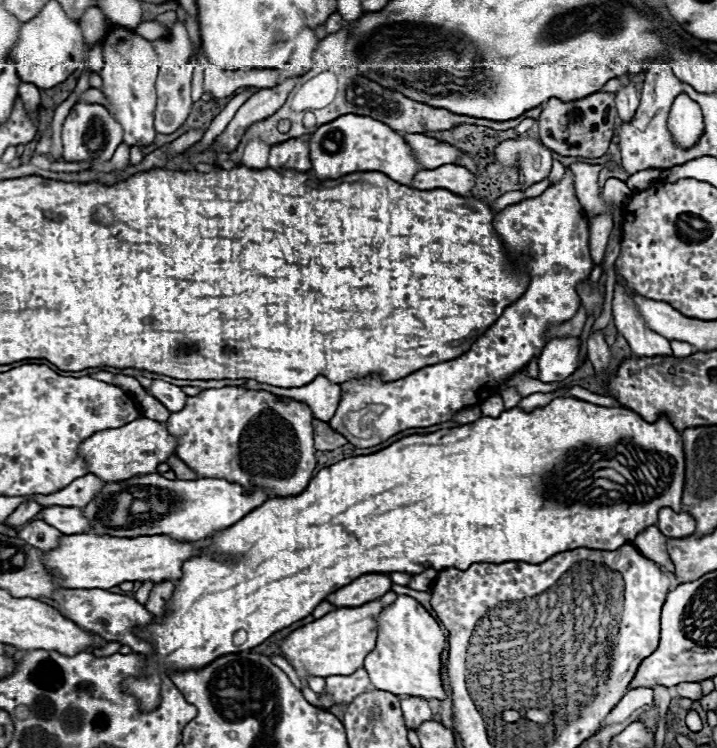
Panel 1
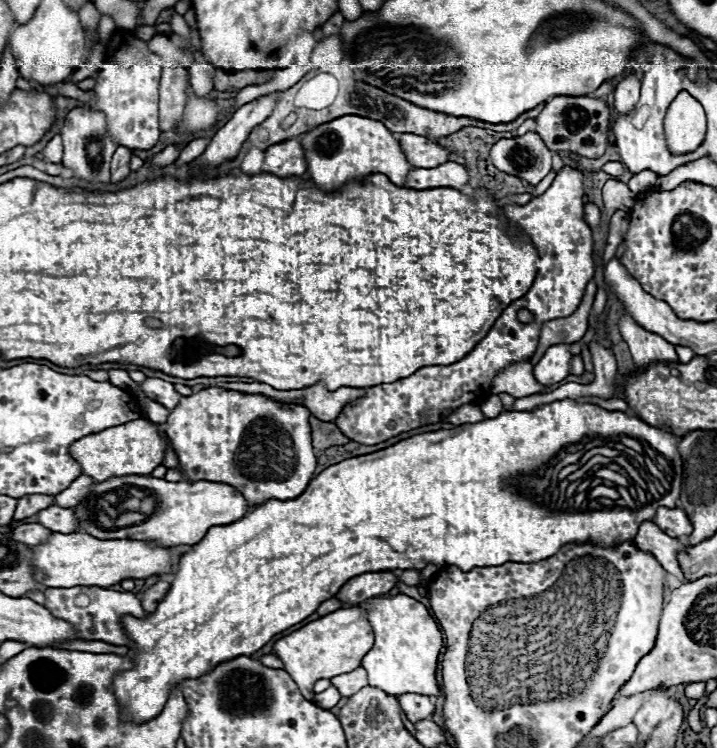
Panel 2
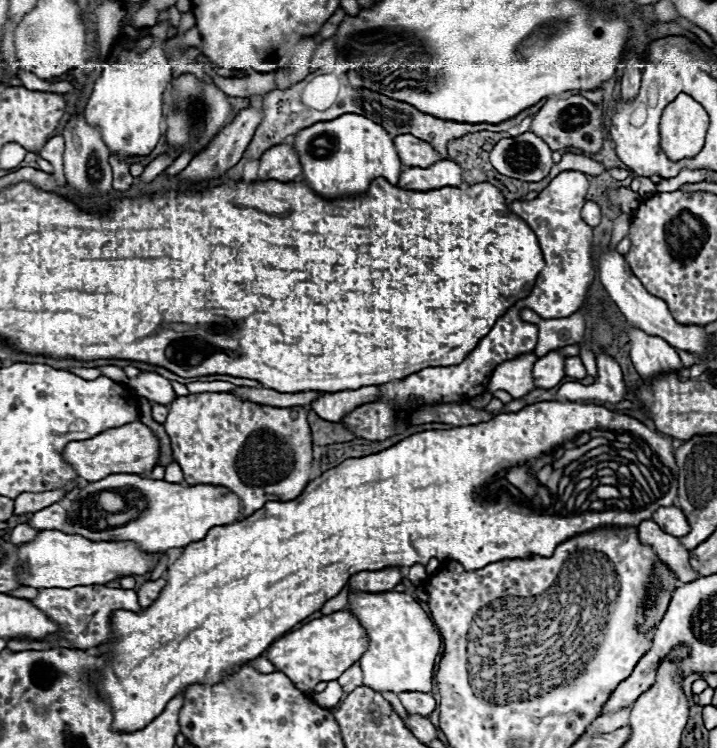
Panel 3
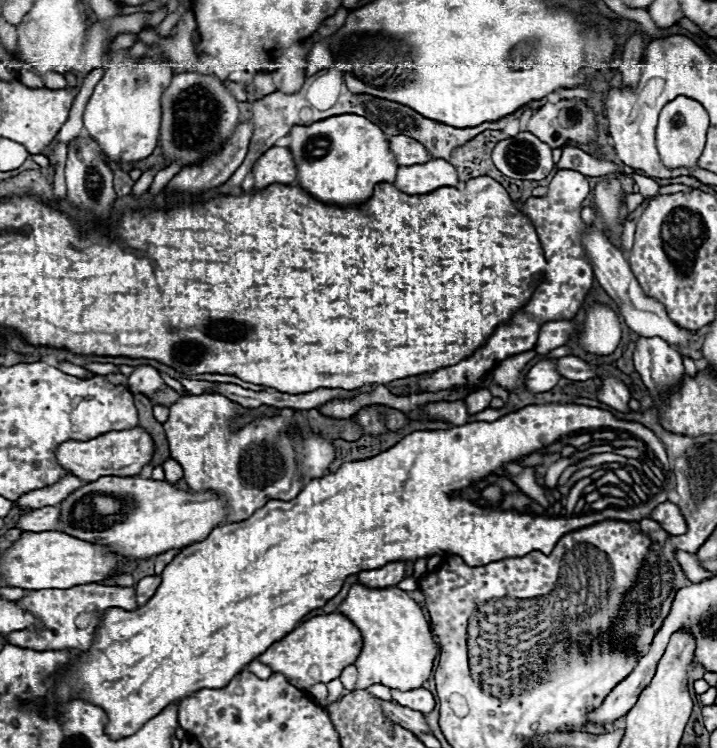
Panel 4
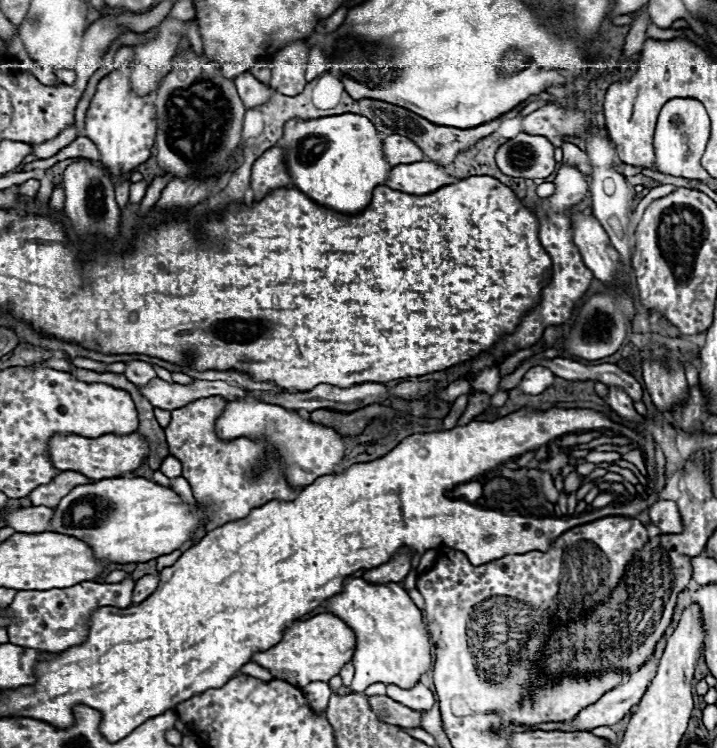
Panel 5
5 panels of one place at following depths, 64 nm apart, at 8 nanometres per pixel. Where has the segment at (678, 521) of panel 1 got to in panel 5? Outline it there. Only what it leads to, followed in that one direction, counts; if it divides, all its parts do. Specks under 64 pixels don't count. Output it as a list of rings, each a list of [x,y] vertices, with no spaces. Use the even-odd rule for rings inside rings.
[[[658,500],[654,506],[648,508],[648,516],[650,522],[662,530],[662,534],[678,534],[682,530],[676,502]]]

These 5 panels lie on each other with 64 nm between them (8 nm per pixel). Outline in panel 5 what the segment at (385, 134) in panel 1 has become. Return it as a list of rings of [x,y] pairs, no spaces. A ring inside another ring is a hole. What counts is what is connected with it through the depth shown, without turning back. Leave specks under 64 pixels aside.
[[[352,112],[324,116],[324,118],[310,118],[310,120],[292,118],[284,124],[280,148],[284,154],[284,164],[290,172],[290,180],[292,180],[290,188],[304,192],[314,202],[340,214],[360,214],[370,204],[372,190],[378,184],[382,184],[384,178],[388,178],[388,170],[392,168],[382,156],[382,140],[378,138],[378,132],[372,126],[372,122]]]

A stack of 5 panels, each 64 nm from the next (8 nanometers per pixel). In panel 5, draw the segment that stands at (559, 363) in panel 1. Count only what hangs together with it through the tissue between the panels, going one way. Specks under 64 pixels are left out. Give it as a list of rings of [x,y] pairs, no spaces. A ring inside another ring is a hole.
[[[534,366],[524,374],[522,382],[516,388],[524,394],[540,394],[552,384],[552,380],[554,380],[554,374],[548,368]]]

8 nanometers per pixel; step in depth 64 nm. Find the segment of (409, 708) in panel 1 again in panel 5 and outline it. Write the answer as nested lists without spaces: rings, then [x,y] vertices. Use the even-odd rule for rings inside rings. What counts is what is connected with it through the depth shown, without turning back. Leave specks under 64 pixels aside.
[[[416,682],[412,688],[398,688],[394,684],[388,684],[386,694],[392,700],[396,700],[396,702],[400,702],[412,710],[420,710],[420,712],[432,708],[432,704],[434,704],[432,690],[428,686],[424,686],[422,682]]]

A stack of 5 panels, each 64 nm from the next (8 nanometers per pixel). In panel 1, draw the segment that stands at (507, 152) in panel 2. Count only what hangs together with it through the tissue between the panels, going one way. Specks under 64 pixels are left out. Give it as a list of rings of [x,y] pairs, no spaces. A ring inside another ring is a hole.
[[[520,136],[514,140],[504,140],[496,146],[494,154],[502,166],[516,166],[518,170],[522,170],[528,186],[544,180],[552,168],[550,150],[536,138]]]

